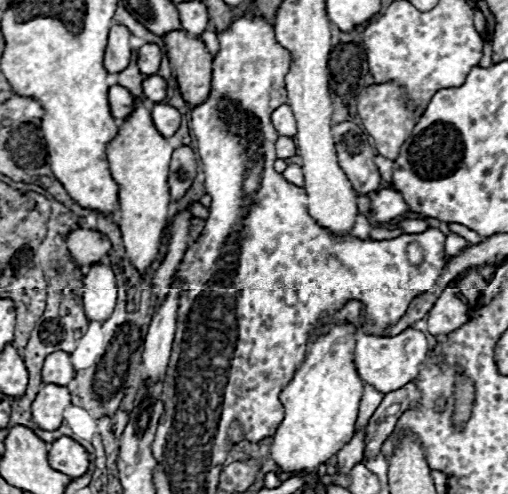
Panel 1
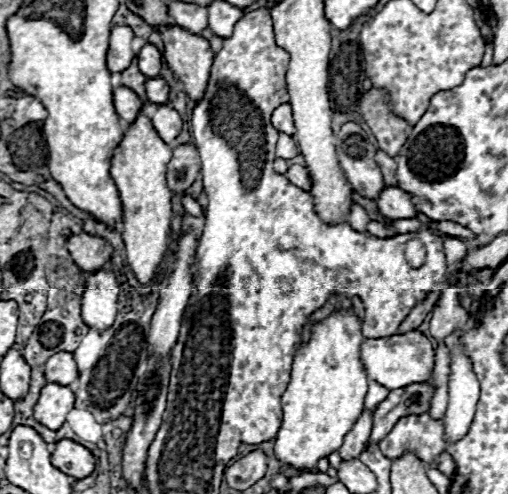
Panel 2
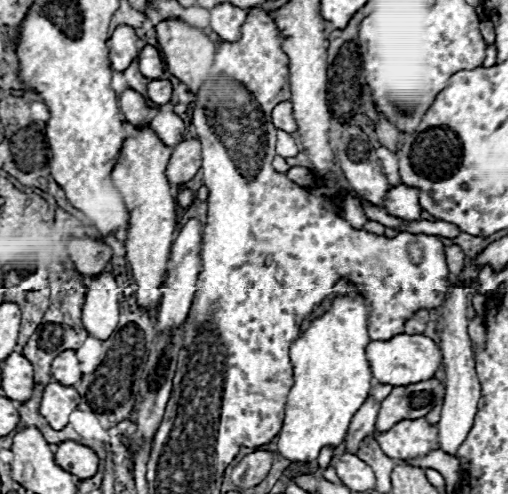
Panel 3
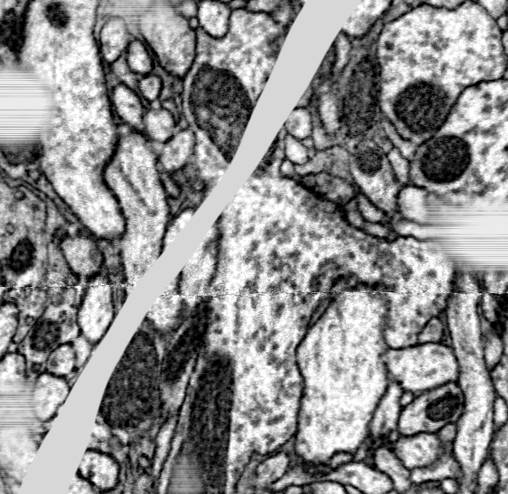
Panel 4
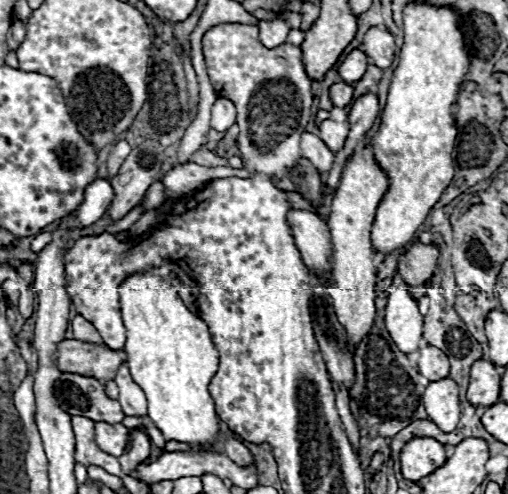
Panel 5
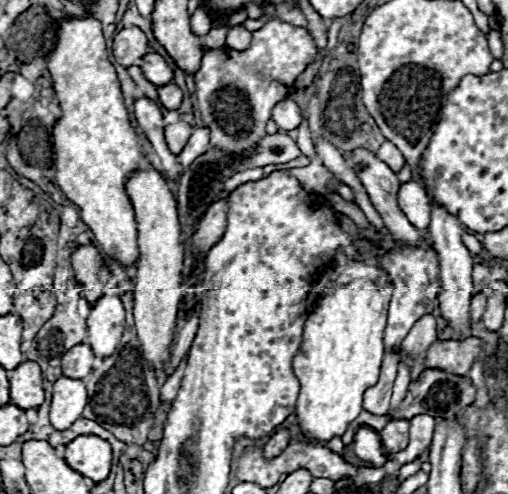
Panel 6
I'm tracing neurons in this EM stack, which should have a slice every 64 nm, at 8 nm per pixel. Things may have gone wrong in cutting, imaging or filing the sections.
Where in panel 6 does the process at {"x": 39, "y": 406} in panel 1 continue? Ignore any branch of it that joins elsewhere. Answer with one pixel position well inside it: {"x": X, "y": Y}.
{"x": 70, "y": 395}

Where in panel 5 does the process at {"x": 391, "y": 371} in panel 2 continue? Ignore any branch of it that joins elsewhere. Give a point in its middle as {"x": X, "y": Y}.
{"x": 73, "y": 357}

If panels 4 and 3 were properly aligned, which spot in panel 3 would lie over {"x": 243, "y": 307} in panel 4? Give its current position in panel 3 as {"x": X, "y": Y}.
{"x": 233, "y": 301}

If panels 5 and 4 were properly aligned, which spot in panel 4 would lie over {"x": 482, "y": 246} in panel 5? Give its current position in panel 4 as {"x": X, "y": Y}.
{"x": 18, "y": 242}

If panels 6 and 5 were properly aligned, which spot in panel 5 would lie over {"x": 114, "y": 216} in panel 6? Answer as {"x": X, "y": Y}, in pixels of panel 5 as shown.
{"x": 393, "y": 216}

